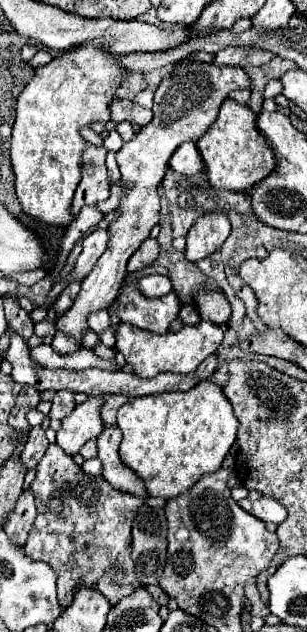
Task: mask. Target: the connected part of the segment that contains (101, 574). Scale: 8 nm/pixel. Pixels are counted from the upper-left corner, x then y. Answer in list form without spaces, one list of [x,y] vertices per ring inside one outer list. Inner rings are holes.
[[[50,445],[46,449],[46,455],[42,457],[42,461],[36,467],[36,477],[30,485],[30,489],[36,497],[38,517],[30,529],[28,541],[24,545],[24,553],[32,561],[44,561],[44,563],[52,565],[52,569],[58,575],[58,603],[60,603],[60,607],[70,605],[74,585],[78,581],[84,581],[88,587],[98,589],[102,595],[106,595],[110,599],[112,605],[118,603],[128,593],[132,593],[136,587],[140,587],[140,583],[134,575],[134,563],[130,557],[130,553],[132,553],[130,529],[132,529],[132,521],[142,505],[140,497],[112,489],[110,483],[106,479],[102,479],[102,475],[92,477],[92,475],[84,473],[72,461],[72,457],[66,455],[64,449],[60,449],[58,445]]]

